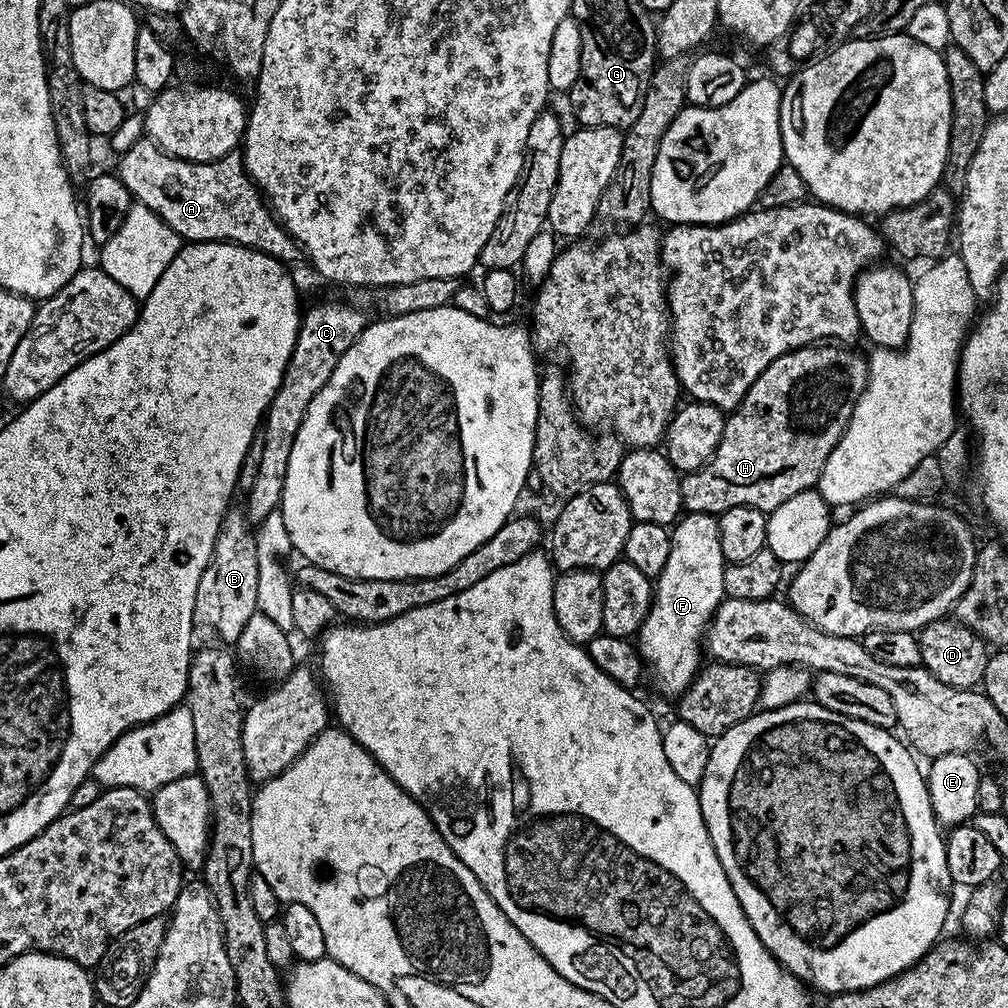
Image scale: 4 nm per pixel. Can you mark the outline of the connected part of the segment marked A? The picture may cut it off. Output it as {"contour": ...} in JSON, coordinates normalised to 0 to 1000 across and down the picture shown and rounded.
{"contour":[[[140,137],[120,153],[117,174],[132,199],[144,202],[149,209],[157,212],[157,216],[165,220],[169,228],[178,232],[180,239],[239,242],[241,246],[255,246],[257,250],[263,250],[279,260],[292,257],[294,250],[296,254],[294,237],[278,221],[258,188],[246,176],[241,154],[237,150],[224,153],[212,161],[188,161],[163,151],[149,138]]]}

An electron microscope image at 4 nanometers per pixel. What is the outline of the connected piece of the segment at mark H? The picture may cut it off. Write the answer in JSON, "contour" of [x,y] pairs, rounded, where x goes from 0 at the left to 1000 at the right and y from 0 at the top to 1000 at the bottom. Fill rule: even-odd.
{"contour":[[[829,339],[802,341],[798,345],[790,345],[787,349],[776,351],[776,355],[768,355],[768,359],[764,359],[764,363],[760,363],[760,367],[756,367],[756,371],[752,371],[748,383],[744,383],[744,387],[740,387],[740,391],[733,403],[725,406],[724,412],[718,419],[716,438],[712,442],[710,449],[704,454],[704,458],[700,458],[700,462],[696,462],[691,468],[680,468],[676,471],[675,485],[677,486],[677,498],[679,499],[678,507],[680,509],[704,508],[713,510],[724,506],[728,502],[744,502],[761,510],[767,508],[772,502],[776,502],[776,498],[788,494],[788,490],[796,490],[809,485],[813,478],[813,471],[815,470],[815,464],[818,462],[823,448],[827,446],[835,435],[840,421],[843,419],[844,412],[847,410],[848,400],[851,399],[852,393],[860,385],[861,372],[860,356],[857,353],[853,354],[845,346],[845,343],[834,343]]]}

